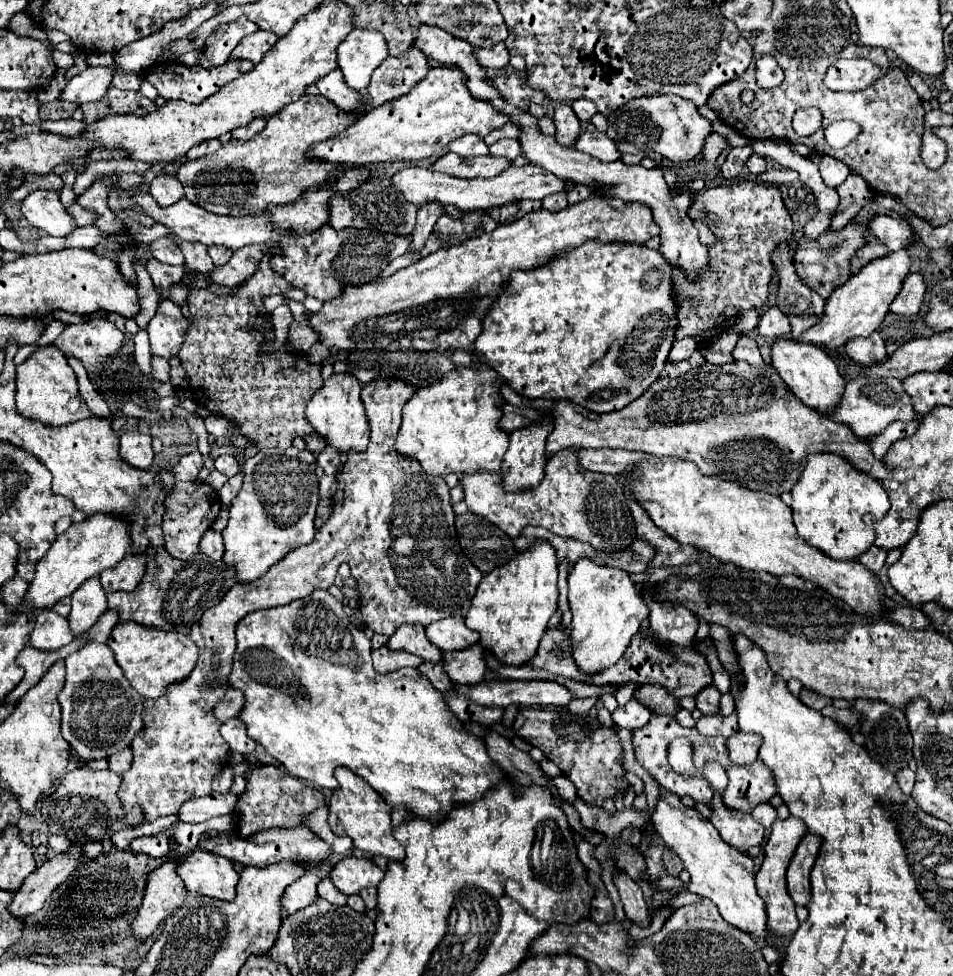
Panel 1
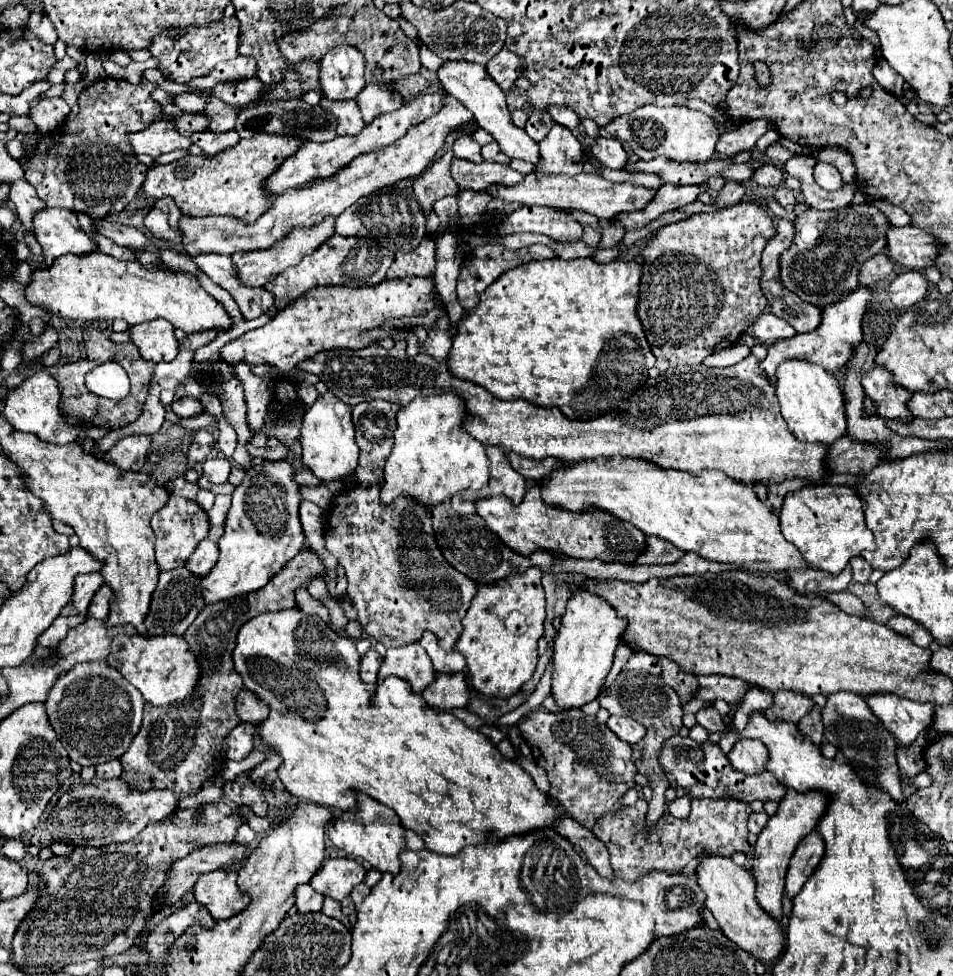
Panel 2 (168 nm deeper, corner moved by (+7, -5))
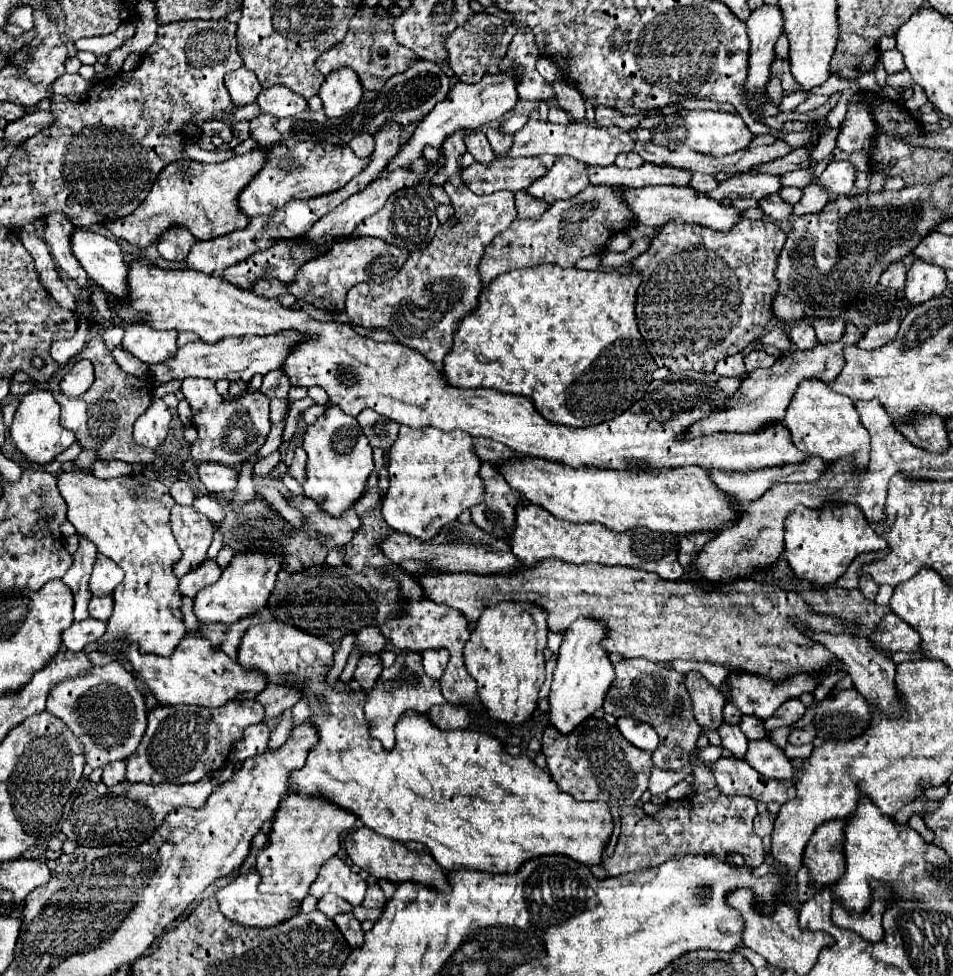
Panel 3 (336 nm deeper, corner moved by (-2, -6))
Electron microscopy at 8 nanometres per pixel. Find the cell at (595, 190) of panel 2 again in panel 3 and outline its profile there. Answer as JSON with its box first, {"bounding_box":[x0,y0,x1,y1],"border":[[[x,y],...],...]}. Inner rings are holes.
{"bounding_box":[622,185,742,231],"border":[[[656,185],[656,187],[640,187],[640,189],[628,189],[628,187],[622,187],[622,189],[624,189],[624,199],[628,207],[636,215],[636,223],[642,223],[642,225],[662,227],[668,221],[676,221],[676,223],[694,223],[700,227],[728,231],[730,227],[734,227],[734,223],[738,223],[738,219],[742,219],[742,213],[732,205],[724,207],[720,201],[710,199],[708,195],[702,195],[692,187]]]}

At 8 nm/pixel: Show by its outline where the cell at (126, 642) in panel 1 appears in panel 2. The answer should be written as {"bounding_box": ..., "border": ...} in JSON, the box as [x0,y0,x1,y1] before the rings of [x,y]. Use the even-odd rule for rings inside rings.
{"bounding_box":[107,634,199,706],"border":[[[117,634],[111,642],[107,662],[115,670],[119,670],[123,678],[131,682],[153,706],[169,706],[177,700],[183,700],[187,694],[193,692],[199,678],[199,666],[195,662],[195,656],[191,654],[189,644],[179,636],[145,638],[141,634]]]}

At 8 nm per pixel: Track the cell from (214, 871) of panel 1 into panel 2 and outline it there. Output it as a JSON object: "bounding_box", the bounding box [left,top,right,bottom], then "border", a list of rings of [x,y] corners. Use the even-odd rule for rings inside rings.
{"bounding_box":[193,870,249,920],"border":[[[213,870],[199,874],[193,886],[195,900],[201,902],[215,920],[231,918],[249,904],[249,896],[237,888],[235,880],[237,872],[233,870]]]}

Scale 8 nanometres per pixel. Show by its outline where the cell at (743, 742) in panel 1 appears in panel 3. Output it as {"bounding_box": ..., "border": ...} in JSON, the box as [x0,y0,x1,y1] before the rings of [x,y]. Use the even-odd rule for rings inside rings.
{"bounding_box":[744,739,794,781],"border":[[[768,739],[750,741],[744,759],[750,767],[754,767],[758,773],[762,773],[770,779],[784,781],[784,779],[794,777],[792,761],[784,755],[784,751],[780,747],[776,747]]]}

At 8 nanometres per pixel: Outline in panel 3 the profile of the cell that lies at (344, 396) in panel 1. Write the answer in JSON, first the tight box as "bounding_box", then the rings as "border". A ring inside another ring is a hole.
{"bounding_box":[302,407,374,517],"border":[[[328,407],[326,413],[306,429],[304,451],[308,453],[306,461],[306,483],[302,485],[304,495],[314,499],[322,511],[332,517],[344,515],[366,491],[366,481],[374,469],[372,447],[368,439],[362,435],[358,421],[346,415],[340,407]]]}

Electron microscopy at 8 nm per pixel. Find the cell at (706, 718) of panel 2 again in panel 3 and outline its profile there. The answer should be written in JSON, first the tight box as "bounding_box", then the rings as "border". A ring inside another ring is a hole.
{"bounding_box":[718,723,748,759],"border":[[[724,723],[724,725],[718,729],[718,733],[720,733],[720,737],[722,737],[722,745],[724,745],[728,751],[732,751],[734,757],[744,759],[746,747],[748,747],[748,739],[746,739],[746,735],[740,731],[740,727],[738,727],[738,725],[728,725],[728,723]]]}

